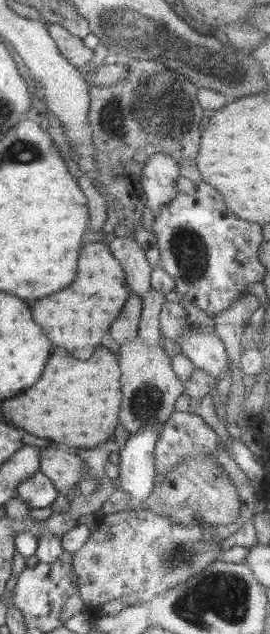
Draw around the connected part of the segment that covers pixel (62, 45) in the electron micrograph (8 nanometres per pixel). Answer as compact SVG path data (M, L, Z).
M47 24L46 29L50 39L56 43L60 56L66 59L68 64L80 68L93 56L92 50L87 49L80 39L70 35L61 25Z

